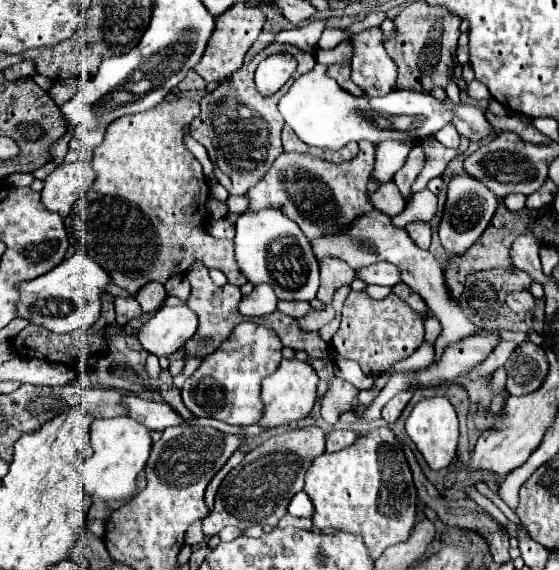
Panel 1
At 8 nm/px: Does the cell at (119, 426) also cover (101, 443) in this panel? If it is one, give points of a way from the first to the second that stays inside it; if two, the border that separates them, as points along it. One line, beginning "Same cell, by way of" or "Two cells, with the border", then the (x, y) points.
Same cell, by way of (97, 440)

